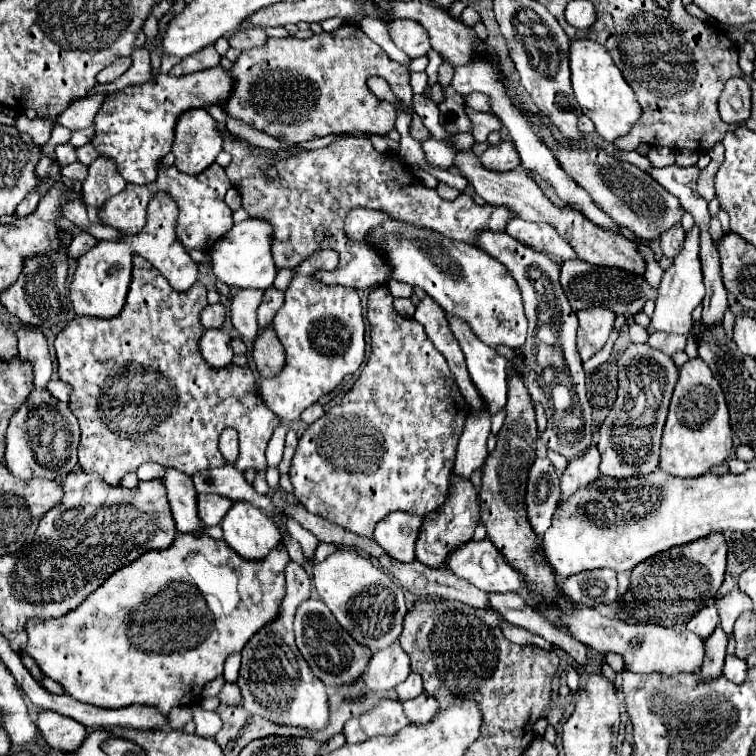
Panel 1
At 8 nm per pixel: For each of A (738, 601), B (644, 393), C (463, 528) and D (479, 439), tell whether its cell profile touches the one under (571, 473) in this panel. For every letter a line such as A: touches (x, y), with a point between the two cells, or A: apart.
A: apart
B: touches (599, 459)
C: apart
D: apart

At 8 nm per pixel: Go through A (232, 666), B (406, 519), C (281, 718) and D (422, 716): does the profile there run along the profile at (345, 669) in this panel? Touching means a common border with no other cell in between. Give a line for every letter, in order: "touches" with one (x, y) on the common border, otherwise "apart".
A: apart
B: apart
C: touches (297, 645)
D: apart

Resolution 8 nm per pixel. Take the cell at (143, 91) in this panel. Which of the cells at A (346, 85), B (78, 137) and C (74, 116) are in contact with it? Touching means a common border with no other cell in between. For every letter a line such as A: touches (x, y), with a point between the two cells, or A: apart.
A: touches (233, 87)
B: touches (94, 133)
C: touches (98, 110)

